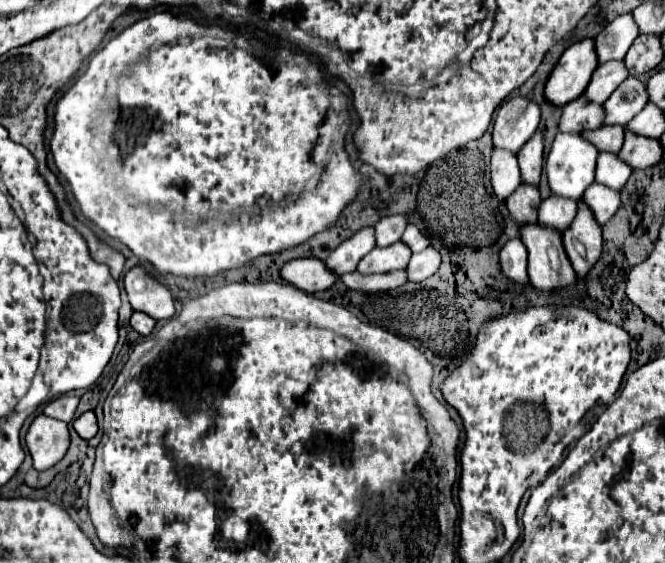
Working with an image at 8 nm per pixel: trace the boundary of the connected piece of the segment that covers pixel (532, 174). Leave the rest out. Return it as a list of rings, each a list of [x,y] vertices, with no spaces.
[[[537,131],[517,153],[521,177],[525,183],[535,183],[535,185],[539,183],[543,171],[543,143],[545,143],[543,133]]]

